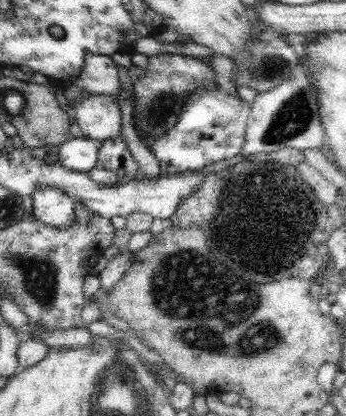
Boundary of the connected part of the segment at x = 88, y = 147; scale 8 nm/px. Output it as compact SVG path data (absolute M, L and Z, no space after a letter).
M85 136L67 139L58 148L58 161L69 170L88 173L96 167L100 144Z

